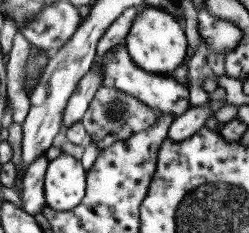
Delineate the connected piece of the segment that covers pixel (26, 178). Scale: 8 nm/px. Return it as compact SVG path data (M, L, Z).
M38 157L26 169L22 179L22 209L32 217L42 208L46 207L45 193L45 174L49 160L45 157Z

